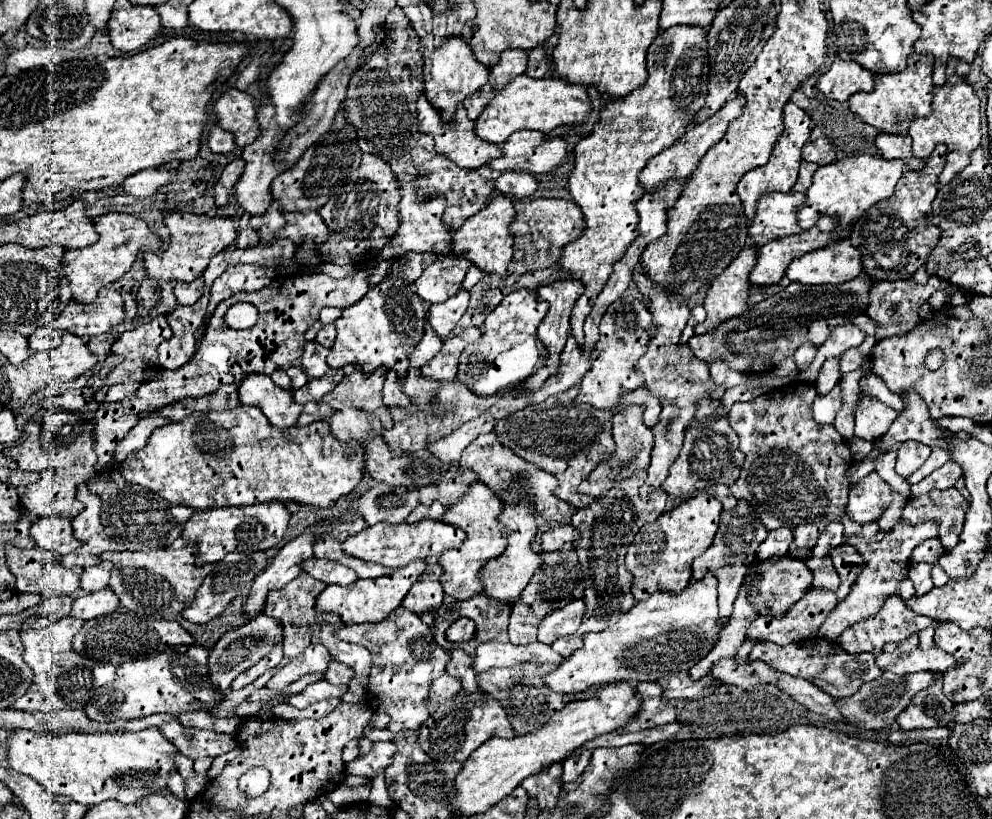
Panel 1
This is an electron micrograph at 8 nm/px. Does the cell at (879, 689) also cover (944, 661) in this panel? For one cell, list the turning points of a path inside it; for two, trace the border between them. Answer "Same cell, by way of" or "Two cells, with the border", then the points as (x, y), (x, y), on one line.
Two cells, with the border (884, 672), (888, 671), (891, 673), (909, 674), (921, 671), (930, 671), (940, 676)

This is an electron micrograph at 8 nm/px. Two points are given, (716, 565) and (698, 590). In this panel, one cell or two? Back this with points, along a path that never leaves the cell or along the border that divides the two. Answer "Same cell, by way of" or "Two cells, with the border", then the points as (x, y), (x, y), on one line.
Two cells, with the border (692, 580), (701, 580), (708, 574), (714, 575), (717, 578), (720, 610), (718, 626), (721, 629)

